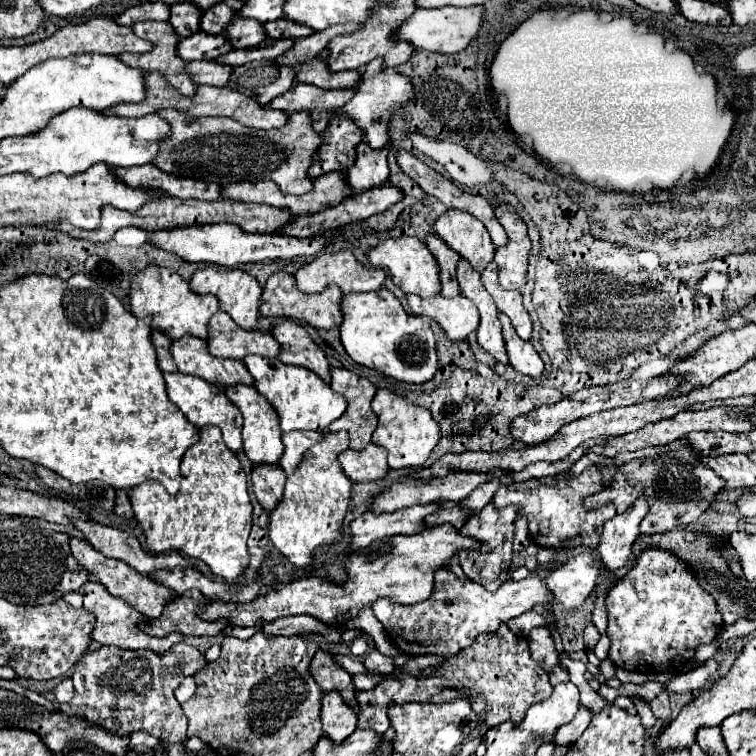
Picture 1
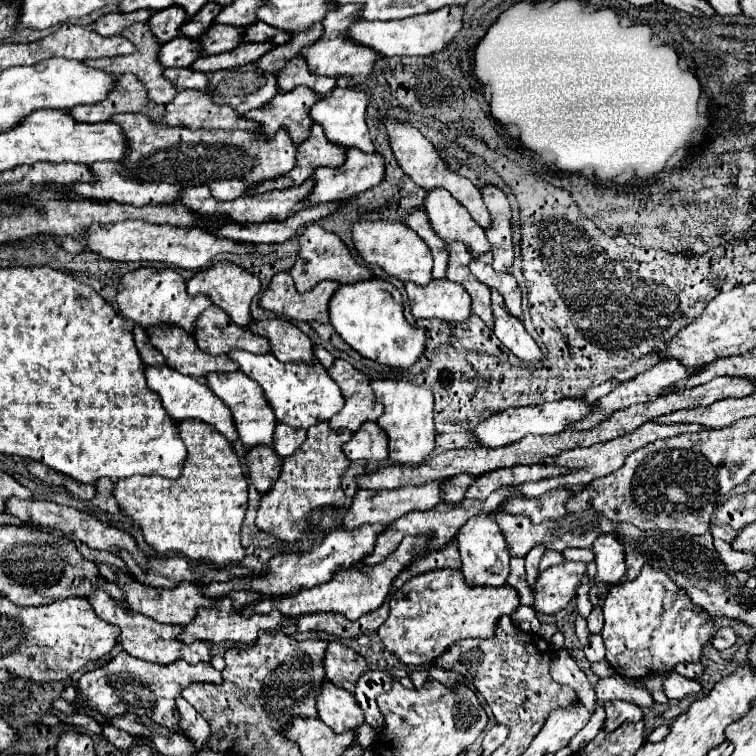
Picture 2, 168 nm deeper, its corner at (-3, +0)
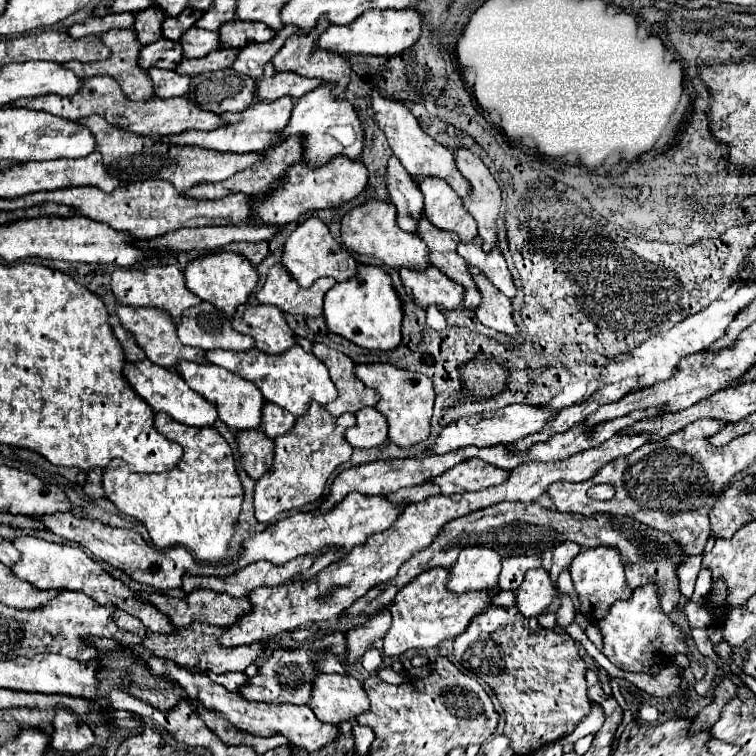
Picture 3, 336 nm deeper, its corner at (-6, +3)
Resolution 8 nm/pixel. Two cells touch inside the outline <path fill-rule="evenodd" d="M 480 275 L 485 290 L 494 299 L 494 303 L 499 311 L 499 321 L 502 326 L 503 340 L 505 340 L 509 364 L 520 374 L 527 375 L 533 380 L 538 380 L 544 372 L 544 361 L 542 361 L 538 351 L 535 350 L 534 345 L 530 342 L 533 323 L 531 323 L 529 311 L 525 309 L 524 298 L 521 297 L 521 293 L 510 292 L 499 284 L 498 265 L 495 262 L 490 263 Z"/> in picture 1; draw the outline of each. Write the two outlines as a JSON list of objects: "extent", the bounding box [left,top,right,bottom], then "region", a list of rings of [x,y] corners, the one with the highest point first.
[{"extent":[481,262,533,341],"region":[[[492,262],[482,271],[481,282],[494,299],[497,310],[511,320],[515,331],[524,341],[530,341],[533,323],[519,292],[510,292],[499,284],[498,265]]]},{"extent":[499,312,544,380],"region":[[[499,312],[503,340],[511,367],[520,374],[538,380],[544,372],[544,361],[530,341],[524,341],[517,335],[511,320]]]}]

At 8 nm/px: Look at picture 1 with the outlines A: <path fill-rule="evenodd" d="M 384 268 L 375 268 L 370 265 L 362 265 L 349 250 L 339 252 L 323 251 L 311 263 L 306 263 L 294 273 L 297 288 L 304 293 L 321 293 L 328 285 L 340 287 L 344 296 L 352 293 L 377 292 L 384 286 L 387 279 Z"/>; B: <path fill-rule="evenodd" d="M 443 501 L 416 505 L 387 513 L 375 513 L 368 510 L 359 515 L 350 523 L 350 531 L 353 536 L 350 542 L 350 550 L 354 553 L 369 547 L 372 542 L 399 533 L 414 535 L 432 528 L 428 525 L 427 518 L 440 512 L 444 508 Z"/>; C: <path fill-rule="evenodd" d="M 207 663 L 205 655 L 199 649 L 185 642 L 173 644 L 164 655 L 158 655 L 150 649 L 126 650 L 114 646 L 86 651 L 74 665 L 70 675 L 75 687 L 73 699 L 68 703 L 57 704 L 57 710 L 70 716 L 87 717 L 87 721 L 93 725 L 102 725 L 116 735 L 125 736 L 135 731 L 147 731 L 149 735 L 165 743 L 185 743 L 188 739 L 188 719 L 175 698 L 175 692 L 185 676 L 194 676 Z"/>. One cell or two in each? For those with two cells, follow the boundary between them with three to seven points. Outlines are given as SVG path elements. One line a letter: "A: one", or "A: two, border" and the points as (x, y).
A: one
B: one
C: one

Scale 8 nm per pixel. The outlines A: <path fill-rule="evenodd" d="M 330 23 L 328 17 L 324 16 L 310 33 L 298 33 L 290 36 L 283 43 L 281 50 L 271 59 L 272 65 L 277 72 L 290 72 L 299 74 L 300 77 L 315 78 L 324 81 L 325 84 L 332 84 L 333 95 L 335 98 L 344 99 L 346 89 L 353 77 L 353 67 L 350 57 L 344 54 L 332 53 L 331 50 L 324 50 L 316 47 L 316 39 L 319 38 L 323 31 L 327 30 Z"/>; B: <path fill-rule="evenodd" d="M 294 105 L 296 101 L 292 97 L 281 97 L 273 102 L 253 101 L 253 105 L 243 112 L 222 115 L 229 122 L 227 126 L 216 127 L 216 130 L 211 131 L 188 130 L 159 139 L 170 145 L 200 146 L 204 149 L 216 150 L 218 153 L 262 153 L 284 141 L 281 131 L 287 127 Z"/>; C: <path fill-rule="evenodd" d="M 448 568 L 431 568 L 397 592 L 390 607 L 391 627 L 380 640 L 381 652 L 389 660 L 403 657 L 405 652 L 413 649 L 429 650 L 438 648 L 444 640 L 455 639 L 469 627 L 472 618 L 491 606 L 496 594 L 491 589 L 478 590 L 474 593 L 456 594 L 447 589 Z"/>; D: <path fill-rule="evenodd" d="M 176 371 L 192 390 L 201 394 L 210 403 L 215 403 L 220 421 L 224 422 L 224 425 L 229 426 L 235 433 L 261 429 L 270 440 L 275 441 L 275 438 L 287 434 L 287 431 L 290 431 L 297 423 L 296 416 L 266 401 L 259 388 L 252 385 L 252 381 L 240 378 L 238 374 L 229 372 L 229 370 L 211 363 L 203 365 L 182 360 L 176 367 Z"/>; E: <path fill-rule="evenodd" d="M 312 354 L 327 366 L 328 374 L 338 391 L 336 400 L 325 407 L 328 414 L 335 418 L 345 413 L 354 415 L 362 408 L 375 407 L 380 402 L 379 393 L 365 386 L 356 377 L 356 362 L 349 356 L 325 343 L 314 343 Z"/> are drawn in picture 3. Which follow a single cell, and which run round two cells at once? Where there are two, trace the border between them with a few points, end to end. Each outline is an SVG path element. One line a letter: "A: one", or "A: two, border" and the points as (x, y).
A: one
B: one
C: one
D: two, border (266, 401), (262, 406), (260, 428)
E: one

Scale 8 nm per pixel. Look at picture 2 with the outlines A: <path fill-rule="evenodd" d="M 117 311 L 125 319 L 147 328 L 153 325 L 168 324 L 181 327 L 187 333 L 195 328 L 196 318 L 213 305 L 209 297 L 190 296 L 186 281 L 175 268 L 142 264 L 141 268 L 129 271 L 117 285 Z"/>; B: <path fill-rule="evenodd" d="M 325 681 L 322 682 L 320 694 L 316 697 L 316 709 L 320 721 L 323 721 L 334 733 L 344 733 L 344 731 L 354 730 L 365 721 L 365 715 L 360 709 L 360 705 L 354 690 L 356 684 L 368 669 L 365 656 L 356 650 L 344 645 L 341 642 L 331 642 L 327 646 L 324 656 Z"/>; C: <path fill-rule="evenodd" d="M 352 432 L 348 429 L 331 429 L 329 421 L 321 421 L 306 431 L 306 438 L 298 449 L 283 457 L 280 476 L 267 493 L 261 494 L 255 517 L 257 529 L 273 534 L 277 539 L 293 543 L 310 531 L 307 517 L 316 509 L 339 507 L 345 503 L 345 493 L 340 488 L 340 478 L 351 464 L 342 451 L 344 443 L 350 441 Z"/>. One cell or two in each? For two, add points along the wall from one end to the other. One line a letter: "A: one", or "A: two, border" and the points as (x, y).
A: one
B: two, border (325, 680), (328, 679), (336, 685), (353, 692)
C: one

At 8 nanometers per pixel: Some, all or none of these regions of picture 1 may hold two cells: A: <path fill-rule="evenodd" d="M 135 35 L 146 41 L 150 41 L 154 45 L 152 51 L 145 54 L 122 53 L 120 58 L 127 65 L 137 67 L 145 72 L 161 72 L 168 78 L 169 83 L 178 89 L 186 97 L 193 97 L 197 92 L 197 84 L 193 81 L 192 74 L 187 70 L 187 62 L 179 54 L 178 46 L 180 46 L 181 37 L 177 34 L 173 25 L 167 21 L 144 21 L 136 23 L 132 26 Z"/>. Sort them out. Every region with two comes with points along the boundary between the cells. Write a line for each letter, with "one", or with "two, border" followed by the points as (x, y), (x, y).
A: one

